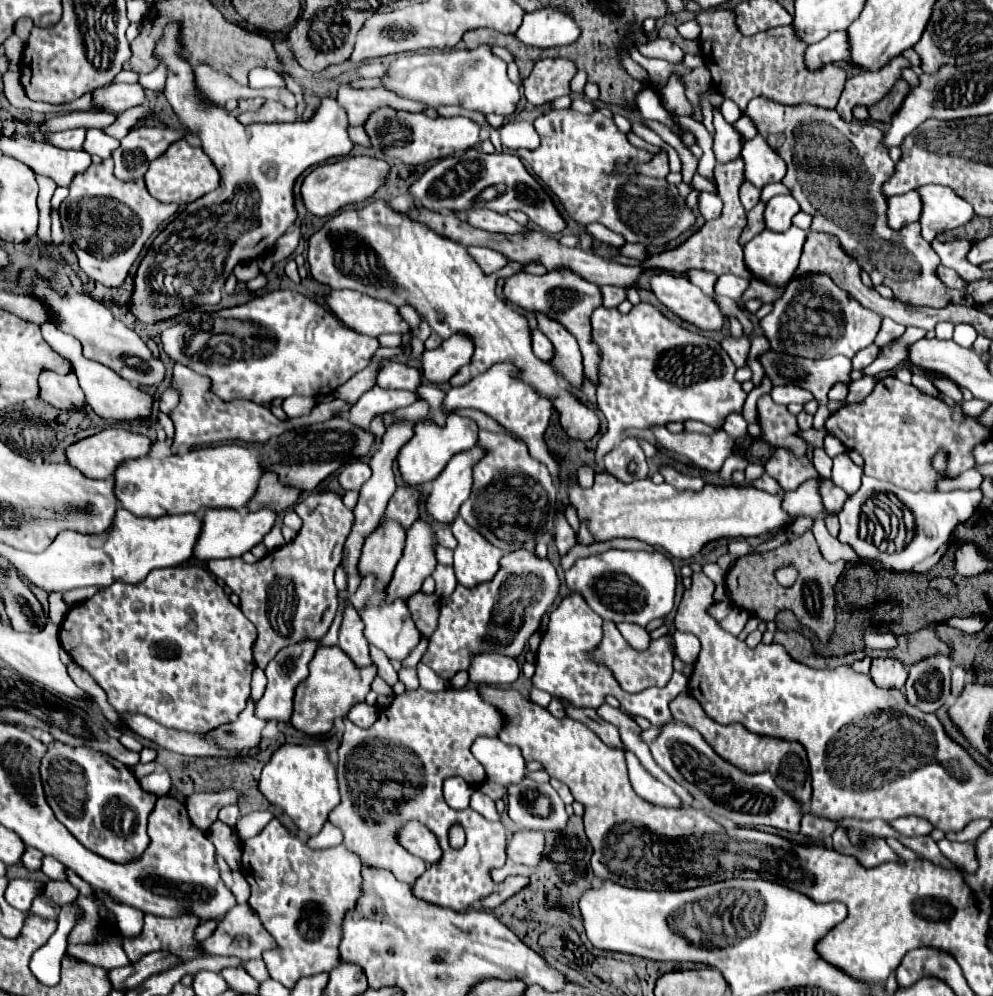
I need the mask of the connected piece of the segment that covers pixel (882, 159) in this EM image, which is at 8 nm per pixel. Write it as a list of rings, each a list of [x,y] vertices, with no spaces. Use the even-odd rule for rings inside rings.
[[[755,98],[749,102],[745,114],[749,114],[759,128],[759,134],[765,134],[765,140],[773,150],[777,150],[787,162],[787,176],[783,184],[801,204],[801,210],[813,216],[809,230],[831,234],[839,240],[839,246],[857,260],[861,270],[865,270],[873,284],[889,286],[895,298],[909,304],[923,304],[933,308],[943,308],[947,304],[965,304],[975,306],[973,298],[967,292],[951,290],[939,282],[935,268],[939,256],[933,252],[931,244],[921,238],[919,222],[907,224],[901,230],[893,230],[887,224],[887,196],[883,194],[883,184],[893,176],[895,162],[889,158],[889,150],[883,144],[883,132],[871,122],[845,122],[835,110],[819,106],[783,106],[769,102],[767,98]]]

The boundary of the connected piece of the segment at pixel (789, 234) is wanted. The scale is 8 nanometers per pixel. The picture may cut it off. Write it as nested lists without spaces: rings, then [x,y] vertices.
[[[791,226],[787,232],[773,232],[773,230],[765,228],[763,232],[759,232],[753,240],[749,240],[745,244],[745,264],[755,274],[755,278],[759,278],[767,284],[785,286],[789,282],[789,278],[793,278],[793,274],[799,266],[805,238],[807,238],[807,232],[797,226]]]

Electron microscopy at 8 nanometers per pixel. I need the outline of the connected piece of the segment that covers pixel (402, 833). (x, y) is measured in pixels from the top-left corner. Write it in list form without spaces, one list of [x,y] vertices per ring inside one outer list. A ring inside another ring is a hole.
[[[417,820],[405,822],[397,832],[397,840],[407,852],[425,860],[425,864],[433,864],[441,858],[437,836]]]

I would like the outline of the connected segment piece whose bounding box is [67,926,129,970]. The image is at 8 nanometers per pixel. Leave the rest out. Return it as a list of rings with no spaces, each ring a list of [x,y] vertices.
[[[101,926],[97,930],[97,940],[95,942],[85,942],[85,944],[69,944],[67,952],[71,952],[77,958],[85,958],[85,962],[101,968],[117,968],[117,966],[127,966],[129,958],[121,946],[121,932],[113,926]]]

